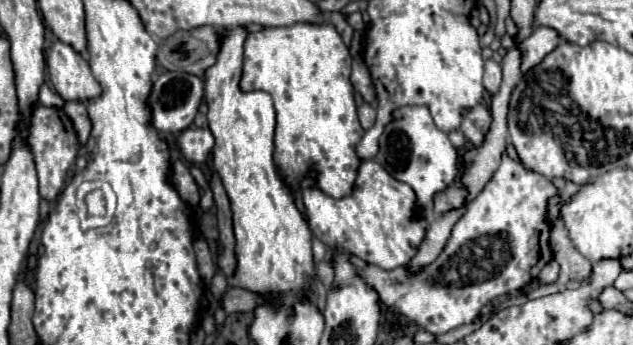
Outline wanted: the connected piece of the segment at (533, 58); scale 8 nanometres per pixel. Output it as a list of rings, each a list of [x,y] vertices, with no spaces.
[[[537,27],[533,31],[533,35],[529,35],[529,39],[525,39],[519,49],[523,55],[521,61],[521,71],[529,71],[529,67],[537,65],[549,51],[553,51],[559,43],[561,43],[561,35],[557,31],[553,31],[551,27]]]

